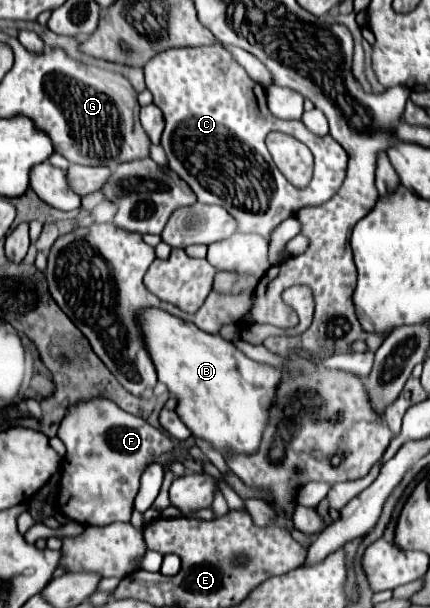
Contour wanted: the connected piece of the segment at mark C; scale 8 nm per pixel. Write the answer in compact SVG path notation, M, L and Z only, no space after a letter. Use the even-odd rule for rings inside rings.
M209 45L209 47L173 47L157 53L151 61L145 63L145 83L147 89L153 93L153 103L161 109L165 117L165 131L161 136L161 147L165 149L169 167L189 183L189 187L195 191L199 203L211 203L221 205L229 211L229 215L237 221L237 231L241 233L259 233L265 239L269 239L271 231L285 221L287 217L293 217L301 207L307 205L321 205L329 201L341 187L345 179L347 169L347 153L345 149L333 141L331 135L317 137L307 131L307 127L301 121L281 121L275 119L265 101L265 89L255 83L243 67L237 65L237 61L231 57L231 53L221 45ZM271 131L289 133L295 139L303 141L313 157L315 157L315 173L311 179L311 189L299 189L291 185L285 175L277 169L273 163L267 147L265 137Z

